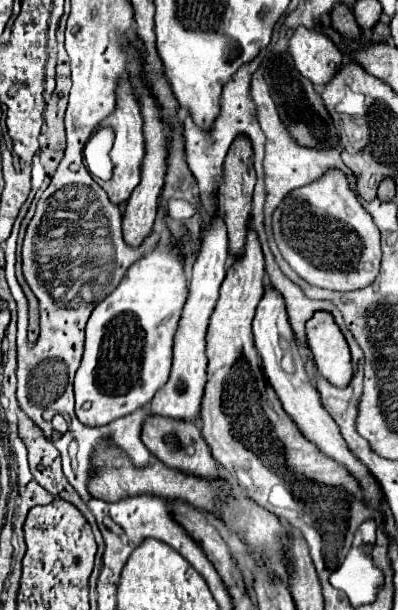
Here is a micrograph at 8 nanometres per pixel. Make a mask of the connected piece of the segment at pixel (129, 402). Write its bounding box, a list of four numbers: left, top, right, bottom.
[74,246,188,426]

